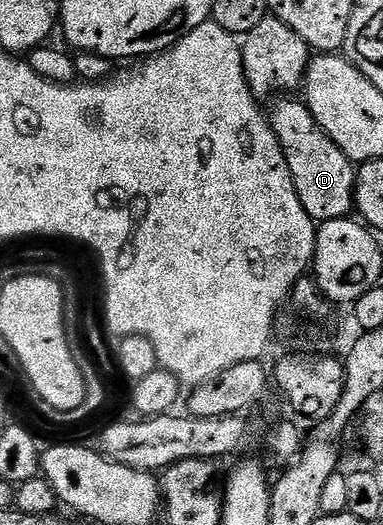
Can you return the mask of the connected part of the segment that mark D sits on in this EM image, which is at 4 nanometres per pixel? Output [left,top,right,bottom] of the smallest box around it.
[268,99,355,223]

